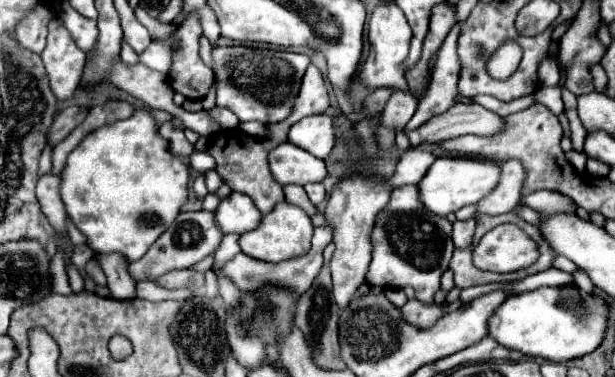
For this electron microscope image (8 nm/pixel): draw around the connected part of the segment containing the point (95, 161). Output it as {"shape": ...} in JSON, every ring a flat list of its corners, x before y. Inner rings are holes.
{"shape":[[137,109,133,117,105,125,89,133,67,157,61,183,61,199,75,227,87,237,95,253,121,253,127,261,141,259,151,243,175,221,181,205,187,201,189,167,173,157,167,141,157,133,151,113]]}

